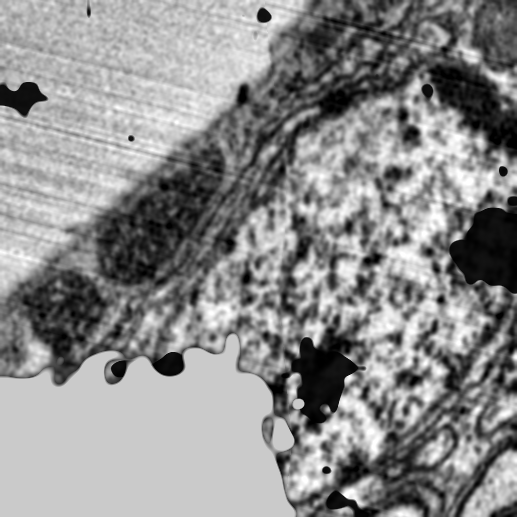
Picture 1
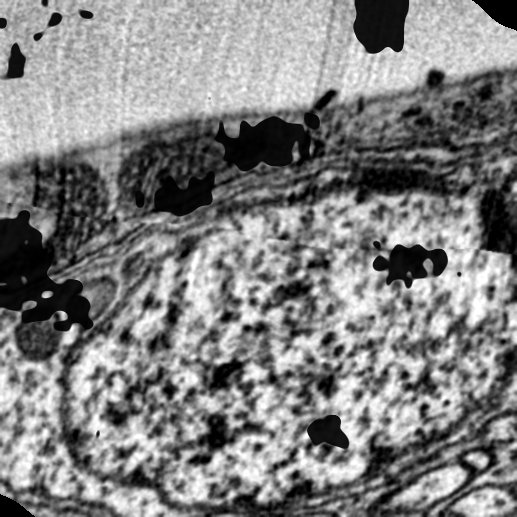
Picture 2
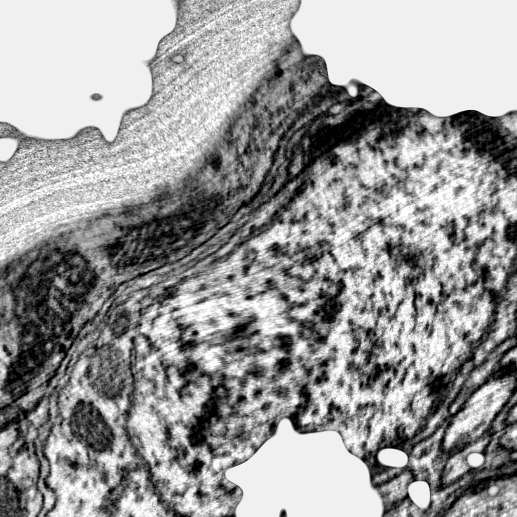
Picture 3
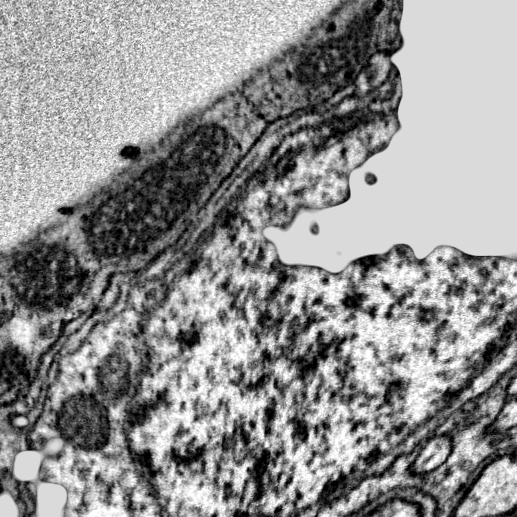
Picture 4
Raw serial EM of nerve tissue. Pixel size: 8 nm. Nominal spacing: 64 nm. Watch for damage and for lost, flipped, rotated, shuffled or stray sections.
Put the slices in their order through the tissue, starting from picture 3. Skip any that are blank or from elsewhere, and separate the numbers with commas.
3, 2, 1, 4

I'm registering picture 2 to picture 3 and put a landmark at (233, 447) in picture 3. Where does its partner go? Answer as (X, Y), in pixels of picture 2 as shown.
(155, 418)

